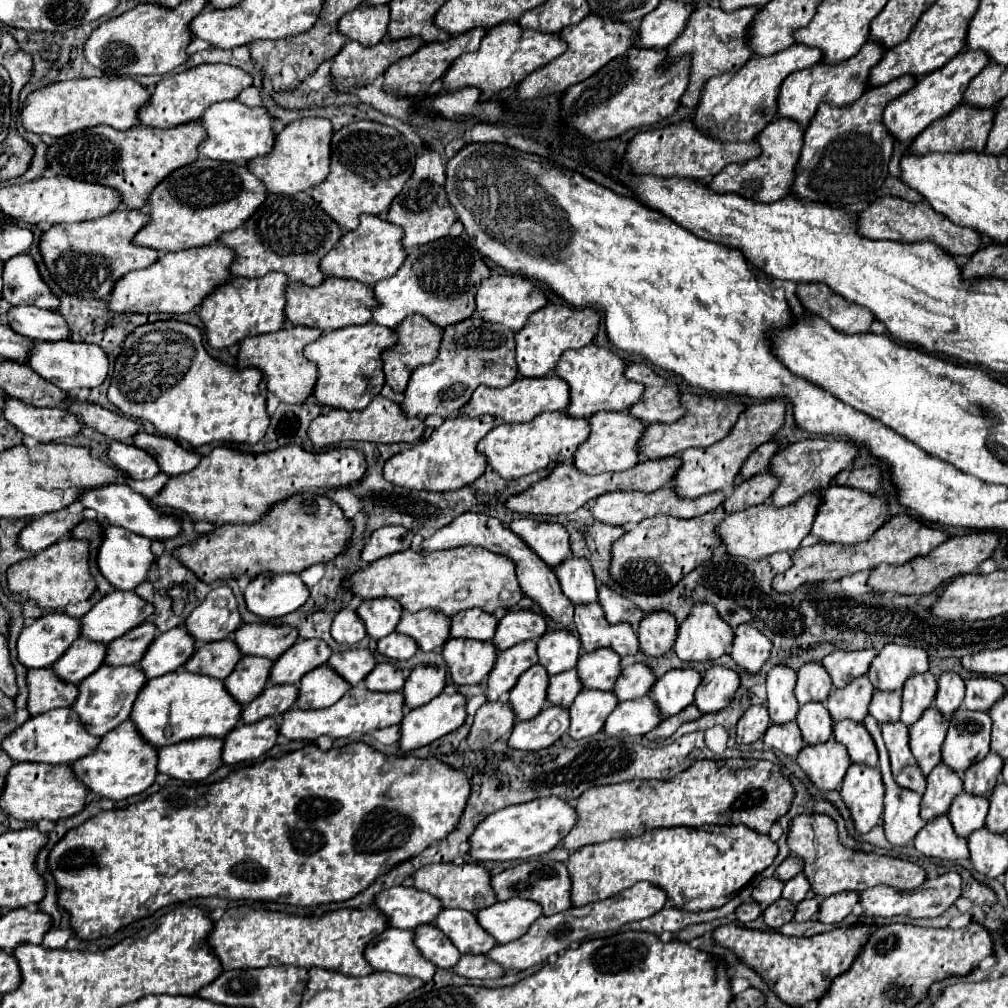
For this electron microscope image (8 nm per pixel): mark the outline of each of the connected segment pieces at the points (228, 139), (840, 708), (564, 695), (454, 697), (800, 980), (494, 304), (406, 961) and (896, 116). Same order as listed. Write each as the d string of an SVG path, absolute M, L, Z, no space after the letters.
M238 101L214 103L200 117L200 125L206 129L206 139L200 143L198 153L208 157L208 159L214 159L214 161L240 161L240 163L246 163L258 155L266 155L266 151L272 151L274 135L276 135L272 131L270 121L272 121L272 115L264 107L248 107L248 105L242 105Z
M864 675L862 679L854 679L848 683L844 689L834 689L832 695L828 697L826 709L830 711L834 723L850 719L854 723L864 723L868 715L868 705L872 701L874 687L868 683L868 677Z
M570 669L570 671L564 671L560 675L550 677L546 695L548 695L548 701L552 705L568 709L574 701L574 695L578 695L580 689L582 687L580 687L580 679L576 679L576 669Z
M440 693L430 703L408 711L400 723L400 751L410 753L456 731L466 719L464 705L464 695Z
M720 925L712 937L716 943L734 951L734 955L764 977L774 995L792 1007L802 1007L808 1001L816 1001L830 987L830 981L850 969L858 951L866 943L870 927L850 925L838 927L814 937L786 937L774 931L756 931L736 925Z
M492 275L488 279L482 279L478 291L476 291L476 311L484 321L500 323L510 327L512 331L520 331L528 319L530 313L538 311L546 305L546 295L540 287L536 287L532 281L518 277L518 275Z
M388 927L376 937L376 943L368 943L364 957L374 971L388 971L430 981L436 967L416 951L412 935L414 931Z
M962 51L956 57L952 57L944 67L932 71L930 75L922 77L916 81L916 85L902 93L900 97L896 97L894 101L890 101L884 109L882 115L882 123L888 129L888 133L904 143L904 141L912 141L916 135L920 135L932 121L948 115L954 107L960 105L962 101L962 93L966 91L968 83L988 65L988 59L984 59L984 55L980 55L980 51Z

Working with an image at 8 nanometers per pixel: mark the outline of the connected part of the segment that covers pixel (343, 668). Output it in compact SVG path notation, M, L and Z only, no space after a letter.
M348 649L342 653L332 653L328 665L352 687L364 681L364 677L374 669L376 661L366 649Z

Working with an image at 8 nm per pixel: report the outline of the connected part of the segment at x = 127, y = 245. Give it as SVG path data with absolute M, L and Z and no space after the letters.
M116 209L100 219L70 223L70 225L52 225L40 237L40 255L44 259L50 277L56 285L76 297L92 297L92 299L108 299L112 291L112 283L134 269L150 267L158 259L158 251L132 245L132 237L140 227L148 223L148 215L144 211Z

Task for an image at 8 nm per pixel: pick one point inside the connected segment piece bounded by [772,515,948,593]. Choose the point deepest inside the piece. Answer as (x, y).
(901, 538)

